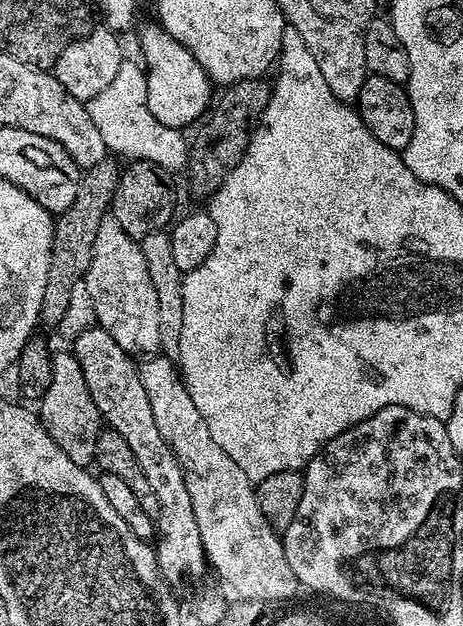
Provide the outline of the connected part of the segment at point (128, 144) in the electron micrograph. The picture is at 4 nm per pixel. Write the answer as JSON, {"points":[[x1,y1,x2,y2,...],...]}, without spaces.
{"points":[[122,62,112,85,108,85,102,93,96,93,88,106,96,129,100,129,100,137,104,137,107,152,123,155,126,161,147,159,171,173,178,173,181,167,183,170,187,166,188,139,182,136,185,134,179,128,160,125,160,121,156,121,148,110,148,85,141,62]]}

